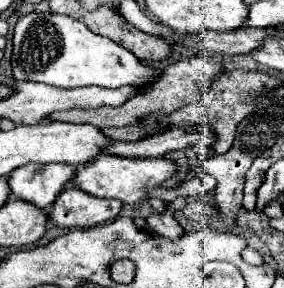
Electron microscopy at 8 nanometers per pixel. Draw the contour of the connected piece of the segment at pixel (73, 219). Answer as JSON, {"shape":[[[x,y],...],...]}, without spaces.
{"shape":[[[66,186],[54,200],[48,220],[56,228],[88,228],[114,220],[120,208],[118,200],[94,198],[74,186]]]}

